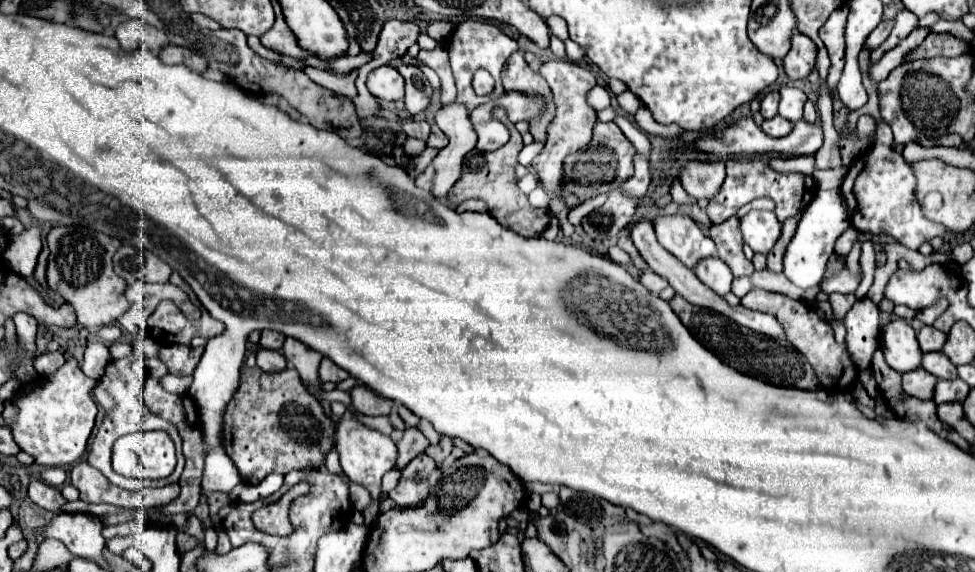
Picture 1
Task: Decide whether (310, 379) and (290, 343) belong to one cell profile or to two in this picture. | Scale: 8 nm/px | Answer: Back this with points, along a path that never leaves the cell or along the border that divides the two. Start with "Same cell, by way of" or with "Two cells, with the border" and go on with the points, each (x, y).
Same cell, by way of (302, 359)

